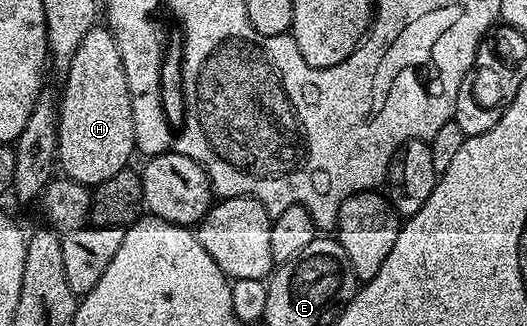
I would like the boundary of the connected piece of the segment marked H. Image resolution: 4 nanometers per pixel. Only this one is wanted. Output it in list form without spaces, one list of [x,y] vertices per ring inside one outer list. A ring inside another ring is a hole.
[[[94,27],[90,31],[86,31],[86,39],[82,39],[82,43],[78,43],[78,51],[74,51],[74,59],[70,63],[64,81],[64,98],[61,96],[58,101],[58,124],[56,127],[56,156],[58,165],[63,176],[69,177],[71,181],[77,181],[89,187],[95,187],[104,180],[110,179],[112,175],[117,175],[123,169],[129,168],[131,157],[134,157],[136,144],[134,143],[134,115],[130,115],[130,91],[126,87],[126,71],[122,71],[122,55],[118,51],[118,47],[112,38],[112,32],[106,27]]]

